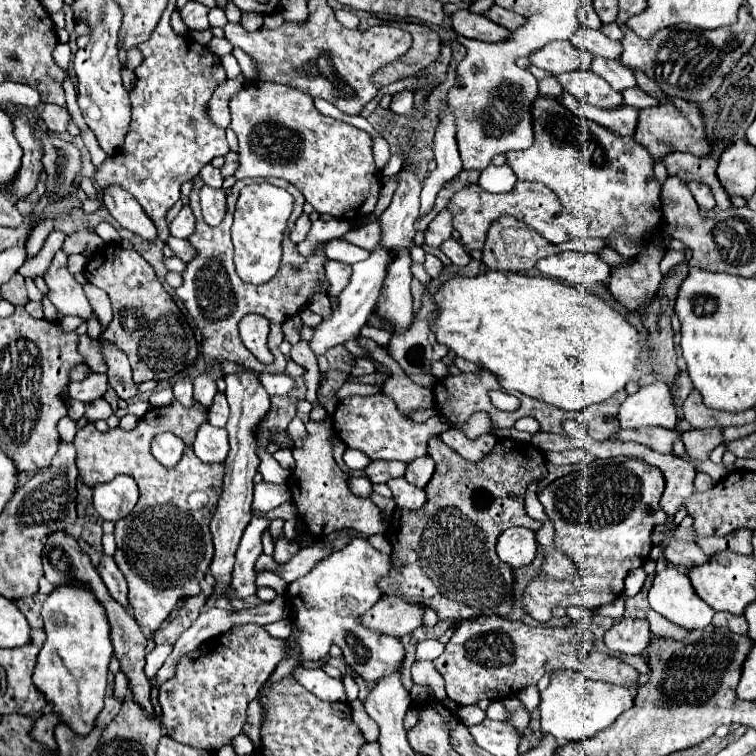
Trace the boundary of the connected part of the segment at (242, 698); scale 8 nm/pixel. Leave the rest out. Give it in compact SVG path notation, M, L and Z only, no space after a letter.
M235 625L231 631L217 635L199 649L185 655L177 675L159 687L163 707L163 727L179 743L217 751L241 733L247 721L247 707L259 695L265 681L275 671L285 653L285 641L271 637L263 625Z

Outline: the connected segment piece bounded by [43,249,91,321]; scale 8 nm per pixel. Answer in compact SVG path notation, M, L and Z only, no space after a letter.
M59 249L51 261L51 267L45 271L45 281L49 287L47 297L63 315L79 315L85 321L91 317L91 305L83 293L83 287L67 271L67 253Z

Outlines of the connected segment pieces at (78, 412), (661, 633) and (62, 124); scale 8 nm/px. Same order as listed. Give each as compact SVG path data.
M71 399L71 401L67 403L67 415L69 415L73 421L79 421L79 419L85 415L85 403Z
M649 611L649 613L647 613L647 621L649 621L651 633L653 633L655 637L673 637L673 639L679 639L679 635L683 635L683 639L685 639L685 637L689 635L687 629L683 629L683 627L671 623L671 621L667 621L665 617L661 617L661 615L655 613L655 611Z
M45 103L39 107L41 111L41 117L45 119L49 131L55 131L55 133L67 133L67 125L73 121L71 113L67 107L55 107L51 103Z

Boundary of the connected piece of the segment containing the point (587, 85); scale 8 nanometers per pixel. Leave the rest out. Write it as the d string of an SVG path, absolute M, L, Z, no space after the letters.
M569 71L555 77L563 85L563 89L575 95L581 103L603 107L603 109L617 107L623 103L621 93L607 87L607 81L599 79L599 75L595 75L593 71Z

